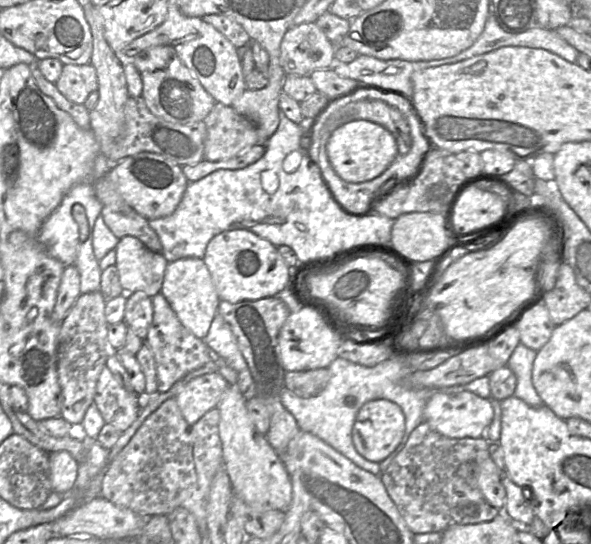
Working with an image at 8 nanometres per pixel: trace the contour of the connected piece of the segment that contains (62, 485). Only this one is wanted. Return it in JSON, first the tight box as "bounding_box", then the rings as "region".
{"bounding_box":[49,452,78,494],"region":[[[67,452],[49,453],[50,480],[53,492],[69,494],[78,476],[77,461]]]}

